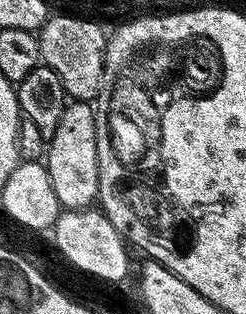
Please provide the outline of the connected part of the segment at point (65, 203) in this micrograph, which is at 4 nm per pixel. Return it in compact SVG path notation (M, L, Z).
M70 102L60 115L55 133L46 146L44 163L48 170L48 178L52 178L52 190L56 190L59 205L66 210L86 210L97 201L100 170L96 154L96 109L90 102Z

